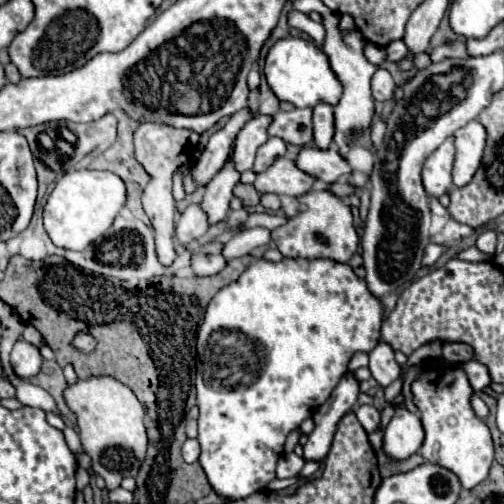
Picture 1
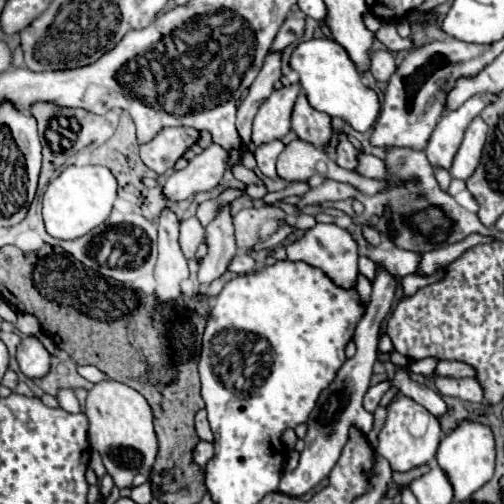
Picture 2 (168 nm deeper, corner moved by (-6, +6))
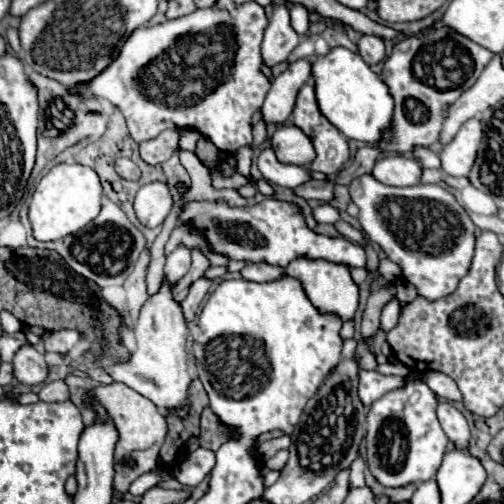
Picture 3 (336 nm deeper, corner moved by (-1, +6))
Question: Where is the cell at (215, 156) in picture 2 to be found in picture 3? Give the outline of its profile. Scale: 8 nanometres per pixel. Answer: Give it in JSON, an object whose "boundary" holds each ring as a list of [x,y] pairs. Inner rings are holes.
{"boundary":[[[165,182],[145,184],[139,190],[139,194],[135,196],[137,218],[141,220],[141,224],[145,224],[149,228],[163,224],[171,206],[173,206],[173,196],[171,196],[171,190]]]}

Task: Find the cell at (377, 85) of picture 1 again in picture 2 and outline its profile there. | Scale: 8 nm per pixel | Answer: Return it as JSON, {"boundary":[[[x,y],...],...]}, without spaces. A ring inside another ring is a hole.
{"boundary":[[[376,50],[370,54],[370,70],[376,80],[388,80],[394,74],[396,60],[388,50]]]}

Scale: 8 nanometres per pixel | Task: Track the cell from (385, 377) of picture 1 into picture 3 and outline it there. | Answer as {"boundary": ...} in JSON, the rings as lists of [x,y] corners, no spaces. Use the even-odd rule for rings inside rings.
{"boundary":[[[439,402],[437,404],[437,418],[439,418],[439,424],[445,430],[447,438],[451,442],[455,442],[457,448],[465,450],[467,442],[469,442],[469,426],[467,426],[465,416],[453,404]]]}

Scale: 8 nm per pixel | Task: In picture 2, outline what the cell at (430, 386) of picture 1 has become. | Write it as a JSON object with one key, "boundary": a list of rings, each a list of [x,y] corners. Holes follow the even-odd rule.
{"boundary":[[[464,422],[452,434],[448,434],[442,440],[436,460],[438,460],[438,466],[444,470],[444,474],[448,476],[448,480],[454,488],[454,500],[456,502],[466,500],[472,492],[482,488],[492,478],[494,458],[496,458],[494,436],[492,436],[488,426],[482,426],[476,422]]]}

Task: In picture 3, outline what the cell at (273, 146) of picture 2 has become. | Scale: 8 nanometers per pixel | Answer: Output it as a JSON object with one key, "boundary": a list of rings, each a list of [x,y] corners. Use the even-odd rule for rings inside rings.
{"boundary":[[[265,148],[259,158],[257,158],[257,166],[259,166],[259,172],[263,174],[263,178],[271,184],[277,184],[277,186],[285,186],[285,188],[295,188],[303,182],[307,182],[309,178],[305,178],[303,174],[303,168],[301,166],[293,166],[293,164],[281,164],[277,158],[275,158],[275,152],[273,148]]]}

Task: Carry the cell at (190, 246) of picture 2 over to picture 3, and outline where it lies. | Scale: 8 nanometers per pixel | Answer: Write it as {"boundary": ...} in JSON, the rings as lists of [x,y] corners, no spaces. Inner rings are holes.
{"boundary":[[[179,244],[167,256],[167,262],[165,262],[165,278],[171,284],[177,284],[187,274],[189,268],[191,268],[191,252],[189,252],[189,248],[185,244]]]}

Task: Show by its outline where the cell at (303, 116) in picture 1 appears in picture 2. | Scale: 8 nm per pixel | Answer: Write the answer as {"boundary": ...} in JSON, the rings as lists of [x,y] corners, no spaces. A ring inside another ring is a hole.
{"boundary":[[[304,92],[298,96],[294,112],[292,112],[292,130],[296,132],[298,138],[302,138],[318,148],[324,148],[334,136],[330,116],[314,110],[308,104],[308,98]]]}

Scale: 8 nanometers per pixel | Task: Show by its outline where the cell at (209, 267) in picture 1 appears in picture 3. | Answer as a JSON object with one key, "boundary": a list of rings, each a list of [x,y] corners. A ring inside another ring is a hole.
{"boundary":[[[247,264],[243,270],[241,270],[241,276],[245,280],[253,280],[253,282],[271,282],[271,280],[277,280],[283,276],[283,270],[277,268],[277,266],[271,266],[271,264]]]}

